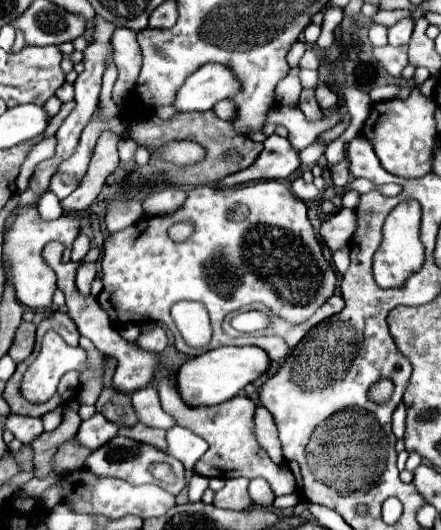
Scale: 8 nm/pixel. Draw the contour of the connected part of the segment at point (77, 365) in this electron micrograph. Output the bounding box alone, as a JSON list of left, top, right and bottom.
[20,331,108,405]

